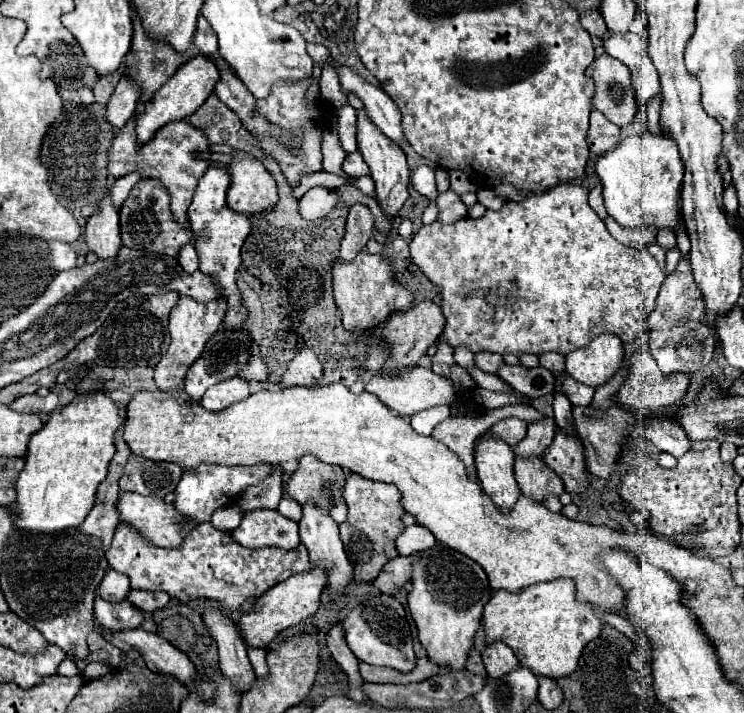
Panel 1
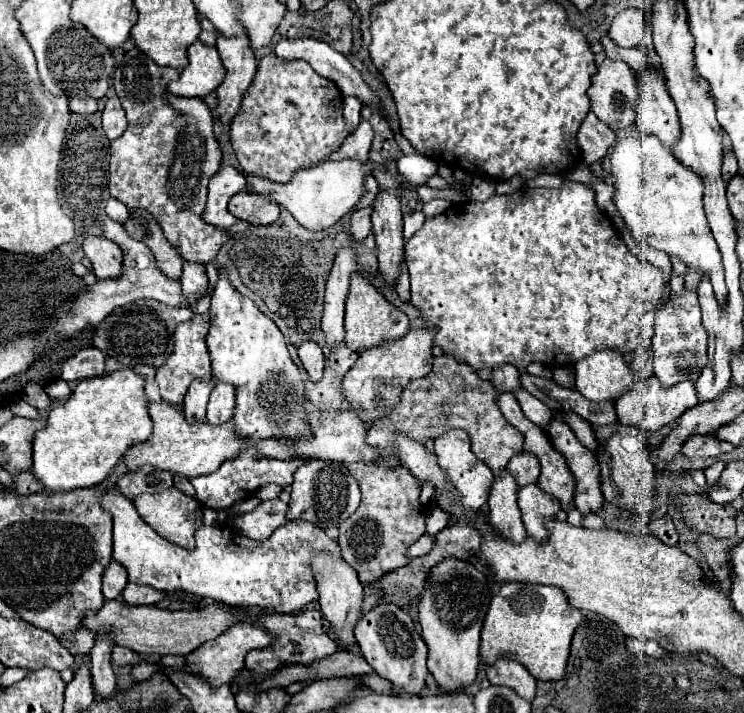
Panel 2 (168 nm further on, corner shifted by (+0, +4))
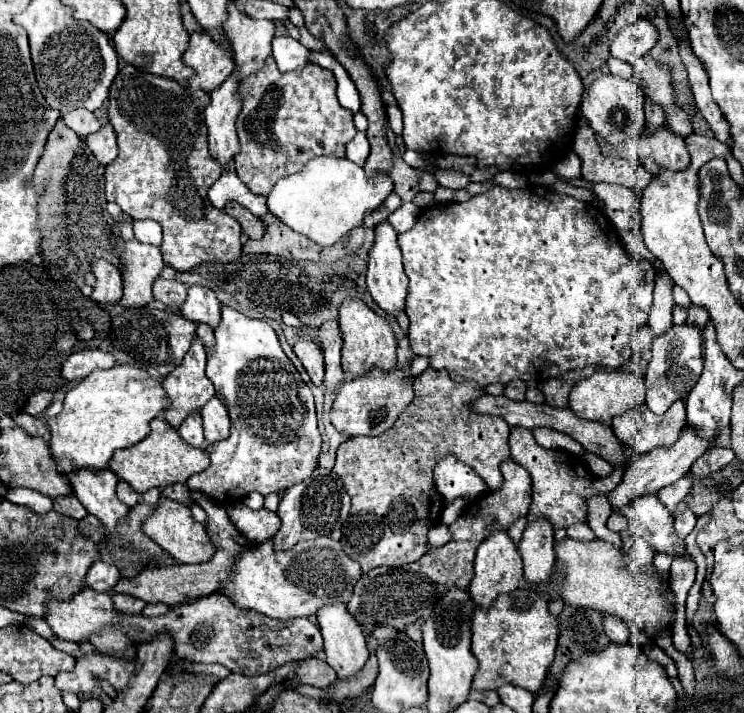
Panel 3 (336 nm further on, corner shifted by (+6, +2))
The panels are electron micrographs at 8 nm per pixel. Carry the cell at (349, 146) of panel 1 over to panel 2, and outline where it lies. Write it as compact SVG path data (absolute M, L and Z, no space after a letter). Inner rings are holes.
M353 96L345 98L345 102L343 102L343 118L345 118L347 126L349 126L349 132L355 132L355 128L359 126L361 106L363 106L361 100L359 98L353 98Z

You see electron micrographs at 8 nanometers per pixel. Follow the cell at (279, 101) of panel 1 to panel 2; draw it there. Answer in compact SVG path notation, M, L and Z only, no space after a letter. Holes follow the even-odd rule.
M273 52L263 56L255 74L255 84L243 96L241 110L231 122L231 142L243 172L269 178L273 182L287 182L295 172L319 164L325 156L339 150L341 142L347 138L347 124L341 116L343 96L331 80L319 76L307 62L285 62Z

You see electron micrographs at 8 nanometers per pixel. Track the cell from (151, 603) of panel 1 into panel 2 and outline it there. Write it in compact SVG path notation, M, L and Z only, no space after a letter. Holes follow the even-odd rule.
M127 584L123 590L123 600L131 606L151 606L157 604L165 598L161 590L155 590L151 586L141 586L141 584Z

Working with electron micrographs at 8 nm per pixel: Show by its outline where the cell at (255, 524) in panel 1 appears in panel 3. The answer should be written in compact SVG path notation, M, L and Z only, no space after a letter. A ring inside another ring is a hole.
M233 504L233 506L227 506L227 514L231 522L237 526L237 530L247 540L257 544L271 540L281 526L277 512L271 512L267 508L251 510L245 504Z

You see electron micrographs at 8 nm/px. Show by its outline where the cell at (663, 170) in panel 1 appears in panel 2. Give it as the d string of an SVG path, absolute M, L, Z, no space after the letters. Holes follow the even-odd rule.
M655 136L619 140L611 154L611 176L615 178L615 206L637 242L647 242L651 248L679 256L685 264L707 274L719 302L723 302L727 292L723 262L703 210L703 180L679 164L673 152L663 148Z

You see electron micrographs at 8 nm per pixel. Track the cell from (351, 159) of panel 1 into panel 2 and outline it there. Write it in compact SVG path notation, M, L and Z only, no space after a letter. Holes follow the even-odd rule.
M361 120L359 128L353 134L349 134L345 138L345 142L341 144L341 148L337 152L333 152L333 156L327 160L349 160L349 158L353 158L359 162L367 162L371 140L373 140L371 124L367 120Z

